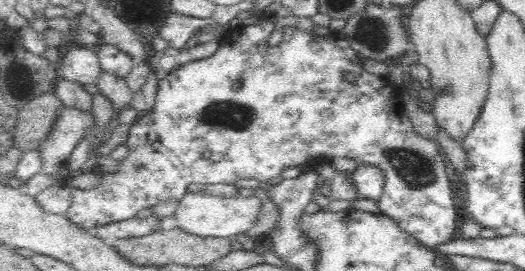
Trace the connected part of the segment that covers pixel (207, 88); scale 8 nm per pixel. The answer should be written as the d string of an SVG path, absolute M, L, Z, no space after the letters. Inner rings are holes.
M267 21L263 25L247 25L233 44L223 42L213 56L181 65L177 70L170 72L163 80L160 80L155 102L153 102L149 110L138 111L134 122L128 130L125 142L128 148L127 157L119 160L119 168L115 171L105 172L100 170L99 183L92 188L69 188L71 206L65 210L63 216L82 229L93 232L97 227L135 218L144 208L152 208L159 202L163 202L163 200L176 199L180 201L188 193L187 188L191 184L233 184L237 180L259 180L259 182L265 183L281 176L287 168L295 168L299 164L303 164L303 162L312 162L314 164L318 161L335 158L335 156L343 156L343 158L351 158L357 163L378 166L383 170L385 173L384 189L382 195L378 198L380 213L392 218L405 232L411 234L421 244L435 250L439 245L444 245L458 236L458 226L455 220L457 213L455 204L453 204L453 196L451 195L455 185L451 176L450 166L438 148L437 142L423 138L415 132L400 99L401 94L397 93L393 86L389 86L385 78L376 77L363 69L359 54L349 44L343 43L340 35L330 33L320 36L299 31L294 27L285 27L280 31L276 31L271 21ZM346 72L355 75L353 82L345 79ZM235 80L243 82L243 86L237 92L231 88Z

